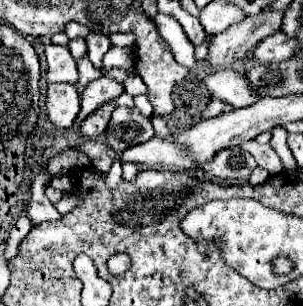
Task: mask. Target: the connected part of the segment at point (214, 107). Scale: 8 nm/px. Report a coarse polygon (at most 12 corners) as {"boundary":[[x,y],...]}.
{"boundary":[[212,98],[202,118],[216,118],[232,110],[228,102]]}

